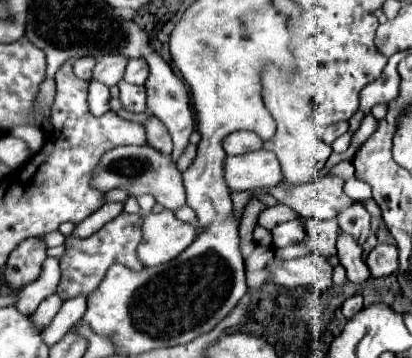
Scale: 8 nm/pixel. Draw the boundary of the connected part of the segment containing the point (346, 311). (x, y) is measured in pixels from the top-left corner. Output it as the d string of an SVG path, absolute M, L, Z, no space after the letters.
M352 295L352 297L348 297L348 299L342 303L342 315L344 315L346 319L350 319L350 317L356 315L362 307L364 307L364 305L362 305L362 295Z

